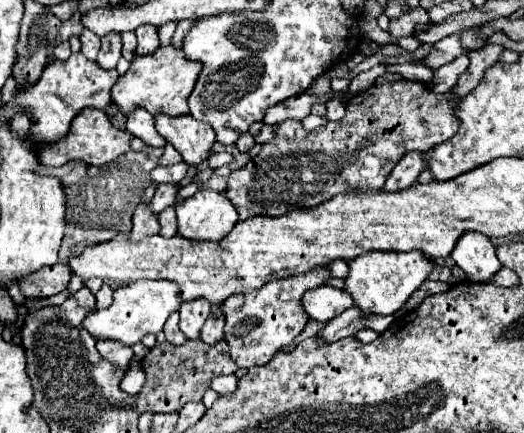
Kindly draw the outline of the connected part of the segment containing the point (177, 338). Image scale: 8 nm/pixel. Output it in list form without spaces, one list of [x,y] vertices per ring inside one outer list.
[[[178,313],[170,315],[170,319],[166,321],[164,335],[166,335],[166,341],[172,343],[172,345],[184,345],[186,343],[186,335],[178,327]]]

